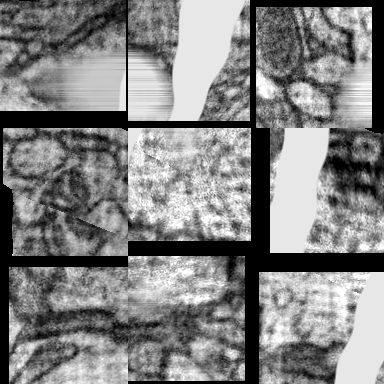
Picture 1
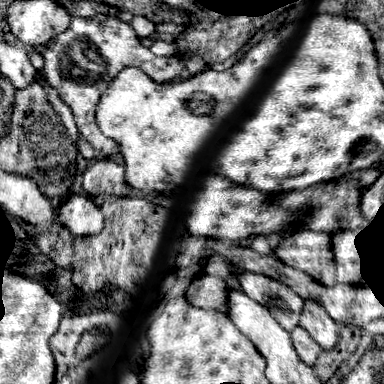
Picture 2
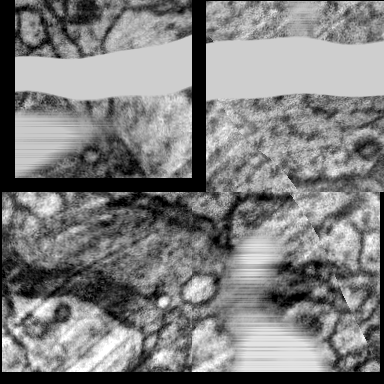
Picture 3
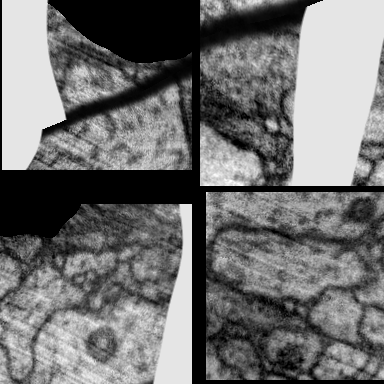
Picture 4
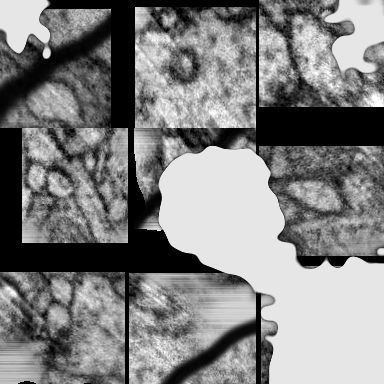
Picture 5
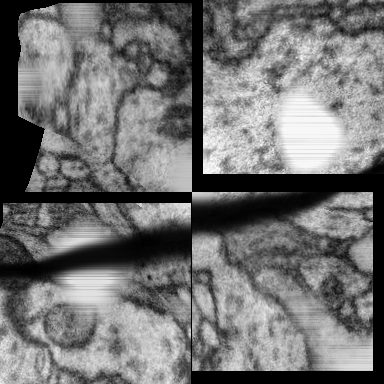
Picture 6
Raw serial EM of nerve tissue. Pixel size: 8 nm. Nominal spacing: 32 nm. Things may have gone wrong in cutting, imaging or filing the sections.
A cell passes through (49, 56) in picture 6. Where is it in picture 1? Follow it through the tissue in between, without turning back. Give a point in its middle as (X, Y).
(34, 157)

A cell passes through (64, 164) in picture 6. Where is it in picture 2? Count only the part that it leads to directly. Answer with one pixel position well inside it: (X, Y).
(16, 66)

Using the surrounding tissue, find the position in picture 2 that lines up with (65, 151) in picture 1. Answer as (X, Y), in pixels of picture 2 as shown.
(66, 13)

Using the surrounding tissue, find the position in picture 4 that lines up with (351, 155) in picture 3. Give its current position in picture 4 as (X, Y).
(346, 218)

